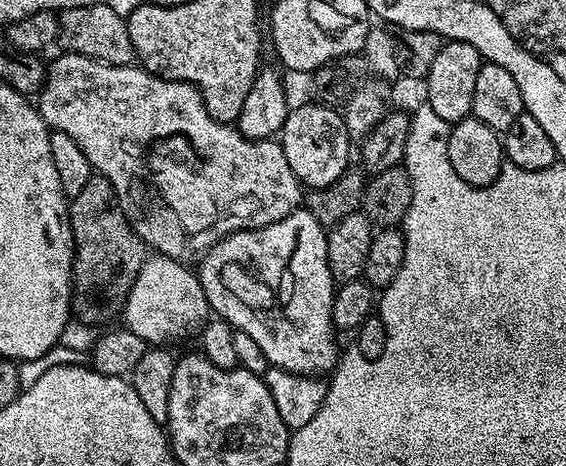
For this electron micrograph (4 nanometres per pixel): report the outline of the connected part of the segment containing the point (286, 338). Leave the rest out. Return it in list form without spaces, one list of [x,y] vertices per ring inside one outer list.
[[[298,209],[292,211],[287,217],[283,217],[266,227],[251,229],[250,231],[236,231],[233,235],[221,239],[214,247],[209,248],[208,251],[200,256],[199,262],[201,262],[201,268],[197,267],[195,271],[198,280],[202,283],[206,299],[209,302],[210,312],[215,313],[216,318],[225,320],[234,331],[242,331],[243,333],[247,333],[247,337],[252,337],[255,340],[255,345],[259,345],[259,349],[263,349],[263,357],[267,357],[270,365],[282,367],[291,373],[299,373],[300,375],[324,376],[326,373],[332,372],[339,358],[339,346],[337,347],[336,339],[338,336],[335,334],[333,326],[335,280],[331,269],[327,265],[326,234],[326,228],[322,227],[319,221],[315,221],[315,217],[311,217],[309,211]]]

